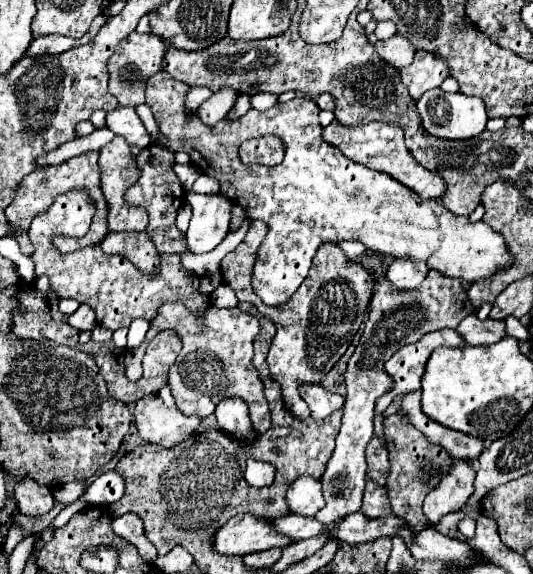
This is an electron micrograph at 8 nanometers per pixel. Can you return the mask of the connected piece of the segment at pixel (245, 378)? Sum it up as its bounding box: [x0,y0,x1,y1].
[126,302,272,434]

